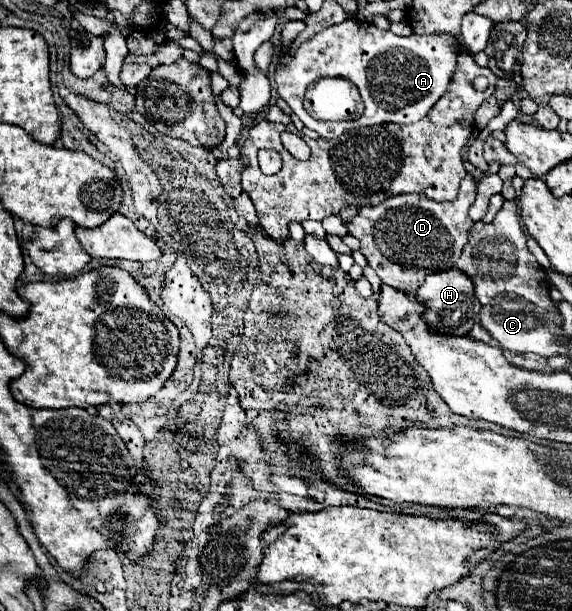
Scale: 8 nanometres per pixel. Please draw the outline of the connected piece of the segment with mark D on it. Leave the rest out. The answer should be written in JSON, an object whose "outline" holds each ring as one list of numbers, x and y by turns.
{"outline":[[468,174,460,184,458,198,452,202,434,202,422,194,400,194,380,206,360,208,358,216,346,226,360,240,360,252,366,256,370,268,376,270,382,284,412,296,422,286,426,274,450,270,460,258,468,242,468,230,474,224,468,216,474,198,476,182]]}

